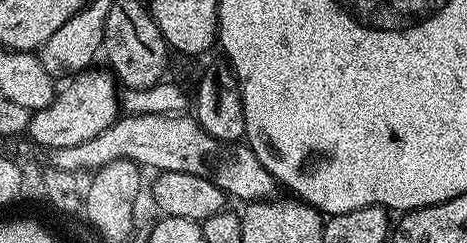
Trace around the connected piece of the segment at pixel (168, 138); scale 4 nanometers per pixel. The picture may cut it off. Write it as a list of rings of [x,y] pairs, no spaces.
[[[131,114],[117,116],[106,131],[74,147],[58,147],[47,154],[47,164],[63,172],[100,171],[111,161],[133,161],[161,172],[186,172],[206,178],[242,203],[269,200],[278,182],[264,167],[251,148],[243,142],[218,142],[193,116],[177,114]]]

